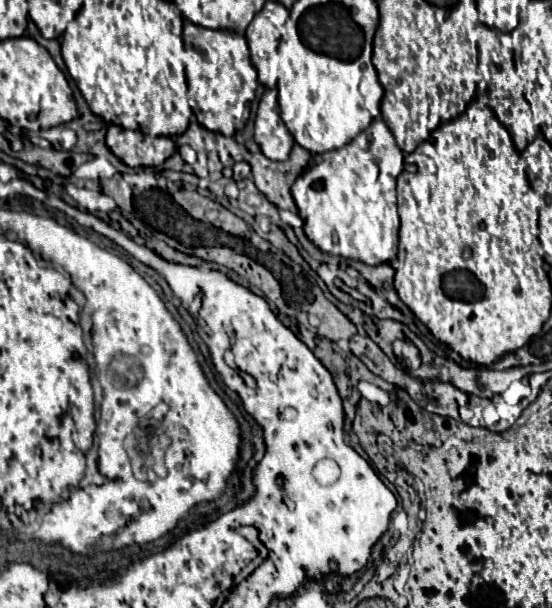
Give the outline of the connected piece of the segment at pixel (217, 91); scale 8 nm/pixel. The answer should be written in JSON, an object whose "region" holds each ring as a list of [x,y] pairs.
{"region":[[[184,21],[184,65],[188,89],[196,99],[198,111],[194,111],[198,123],[208,131],[234,135],[241,130],[249,116],[249,104],[254,101],[258,77],[250,63],[248,43],[242,35],[230,31],[212,31]]]}

